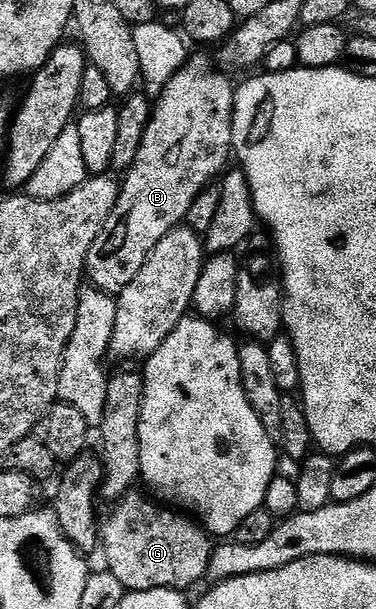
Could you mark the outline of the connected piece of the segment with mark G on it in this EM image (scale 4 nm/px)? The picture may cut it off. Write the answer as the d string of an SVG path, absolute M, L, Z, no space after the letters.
M133 491L110 508L113 510L109 518L104 518L100 526L99 545L103 551L105 548L104 564L131 593L152 589L189 591L192 585L208 578L214 538L192 516L153 501Z

